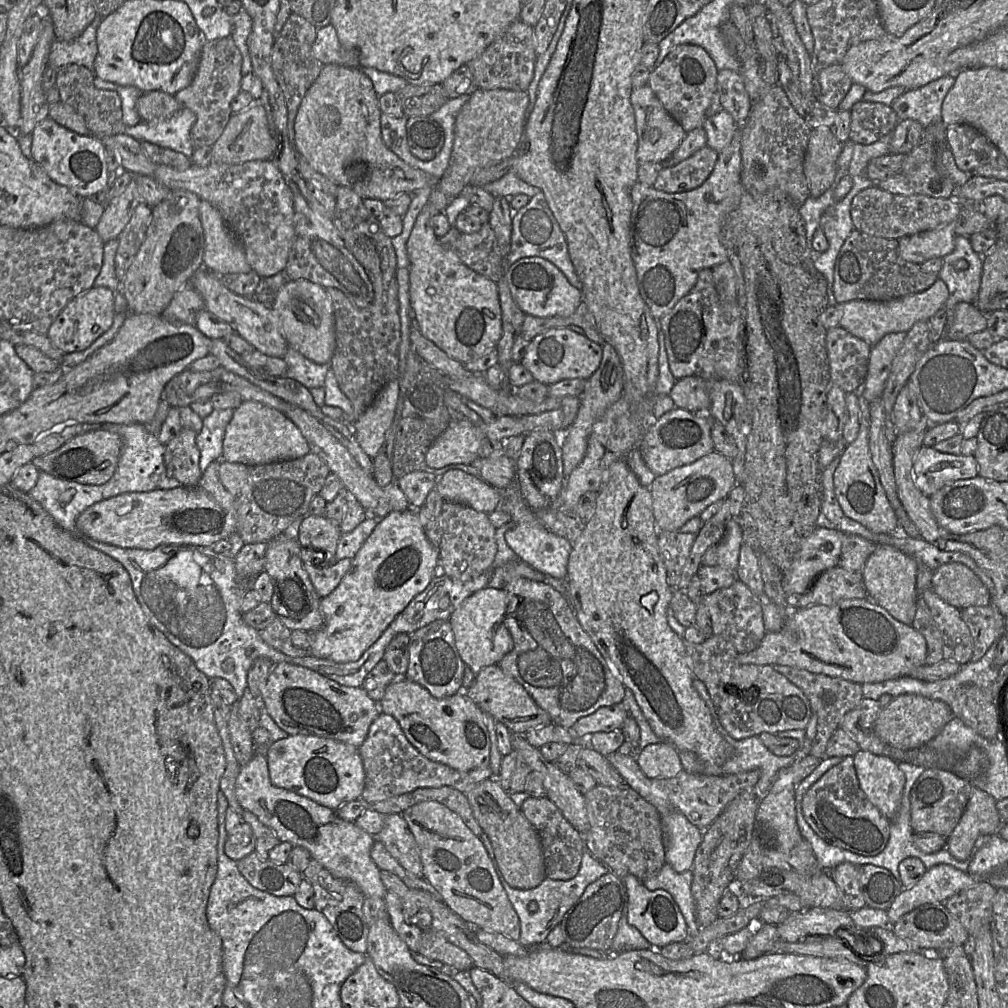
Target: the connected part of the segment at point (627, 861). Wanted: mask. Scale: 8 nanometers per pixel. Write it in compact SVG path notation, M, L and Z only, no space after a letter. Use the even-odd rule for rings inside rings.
M626 784L621 787L597 785L585 794L585 801L590 827L584 837L589 853L620 879L634 875L643 882L657 875L665 864L665 836L658 810Z

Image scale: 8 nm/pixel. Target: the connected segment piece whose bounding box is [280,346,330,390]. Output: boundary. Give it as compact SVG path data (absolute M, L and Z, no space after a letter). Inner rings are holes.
M291 346L288 347L282 358L287 364L287 371L284 376L280 377L295 379L309 390L324 387L325 377L330 369L330 362L317 364Z

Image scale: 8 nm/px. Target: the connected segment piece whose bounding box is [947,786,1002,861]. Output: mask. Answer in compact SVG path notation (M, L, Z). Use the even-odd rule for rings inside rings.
M972 786L965 810L947 839L947 849L957 860L968 860L975 849L984 845L993 834L999 835L1001 818L996 800L989 793Z

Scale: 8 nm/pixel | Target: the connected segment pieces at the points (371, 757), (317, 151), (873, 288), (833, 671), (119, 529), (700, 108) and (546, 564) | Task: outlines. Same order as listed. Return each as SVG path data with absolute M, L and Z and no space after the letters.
M380 713L370 725L367 737L358 752L365 771L365 787L361 795L365 804L383 801L419 788L447 786L466 794L476 784L494 779L490 767L462 772L429 760L408 741L398 721L385 713Z
M324 65L299 106L294 124L294 149L315 171L338 186L350 188L362 199L385 202L403 193L412 194L423 187L435 187L440 179L409 166L385 145L381 135L381 115L379 96L369 77L355 68Z
M854 229L836 258L833 293L838 304L853 300L889 301L922 292L937 279L938 274L925 273L920 264L900 257L898 239L871 236Z
M869 598L864 599L844 599L832 605L811 605L804 608L792 608L786 617L783 627L778 632L766 632L760 645L753 651L739 654L737 662L740 664L754 665L785 665L799 669L805 669L812 673L824 674L830 677L838 677L859 684L876 683L886 680L908 676L912 670L925 664L927 656L927 643L924 636L915 630L911 625L906 625L896 620L890 613Z
M219 461L211 462L202 472L195 487L179 486L173 489L154 489L148 492L127 492L99 501L83 511L76 520L76 528L96 541L122 548L152 550L160 546L210 549L219 540L236 532L237 513L233 498L219 480Z
M682 44L673 48L663 62L652 69L648 86L664 109L685 132L703 128L709 117L707 110L717 92L718 69L709 54L700 46Z
M521 508L520 511L525 516L523 522L518 522L521 527L506 531L505 541L507 545L516 553L518 558L530 565L532 568L558 579L567 578L568 561L573 545L566 537L557 536L549 532L537 519L533 511L528 508Z

